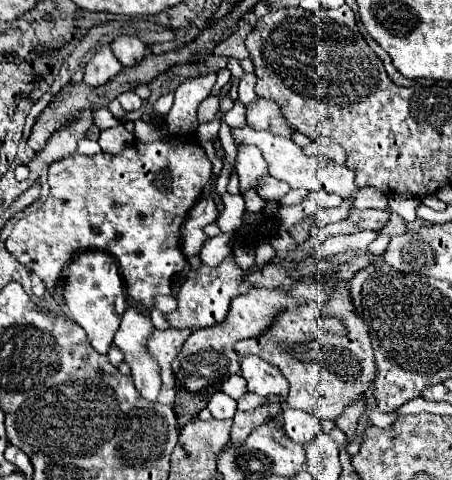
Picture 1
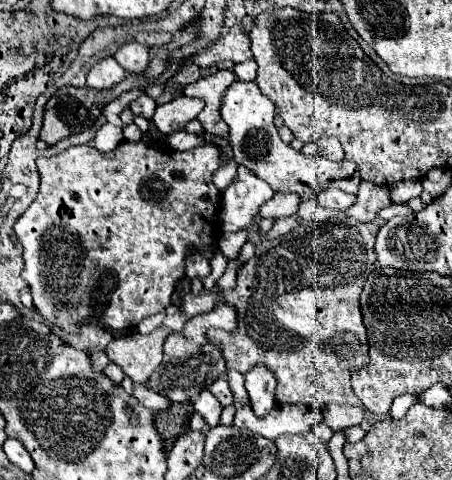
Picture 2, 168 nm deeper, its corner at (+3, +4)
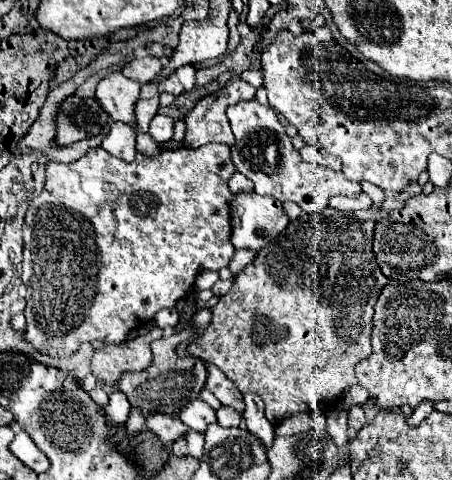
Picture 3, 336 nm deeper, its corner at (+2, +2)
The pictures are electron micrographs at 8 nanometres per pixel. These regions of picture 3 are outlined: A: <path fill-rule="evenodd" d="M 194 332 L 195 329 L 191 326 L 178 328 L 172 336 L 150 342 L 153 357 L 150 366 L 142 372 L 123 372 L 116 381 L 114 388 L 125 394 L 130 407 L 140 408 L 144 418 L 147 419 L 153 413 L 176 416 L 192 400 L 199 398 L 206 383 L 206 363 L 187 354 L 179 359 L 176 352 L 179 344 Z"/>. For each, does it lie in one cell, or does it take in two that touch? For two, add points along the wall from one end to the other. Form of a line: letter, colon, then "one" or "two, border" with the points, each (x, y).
A: one

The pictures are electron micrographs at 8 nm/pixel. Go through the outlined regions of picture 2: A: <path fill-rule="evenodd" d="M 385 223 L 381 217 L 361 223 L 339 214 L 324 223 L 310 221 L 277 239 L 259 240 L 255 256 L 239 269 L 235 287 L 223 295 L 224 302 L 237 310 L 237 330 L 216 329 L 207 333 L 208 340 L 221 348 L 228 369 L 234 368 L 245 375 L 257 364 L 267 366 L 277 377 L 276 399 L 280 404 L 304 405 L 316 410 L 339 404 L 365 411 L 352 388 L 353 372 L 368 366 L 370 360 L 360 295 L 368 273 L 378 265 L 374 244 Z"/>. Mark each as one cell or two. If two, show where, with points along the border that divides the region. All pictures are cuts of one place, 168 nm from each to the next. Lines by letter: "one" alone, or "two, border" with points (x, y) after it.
A: one

